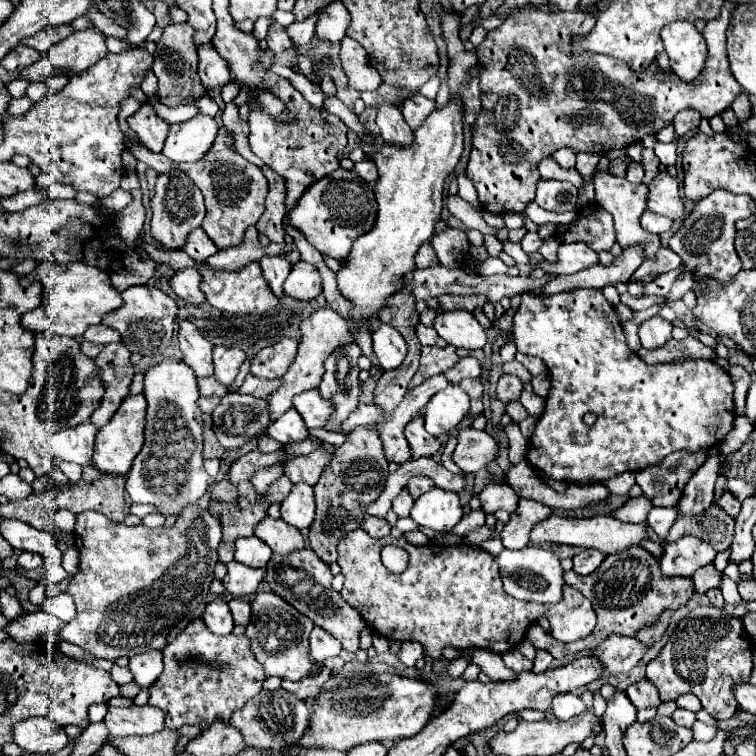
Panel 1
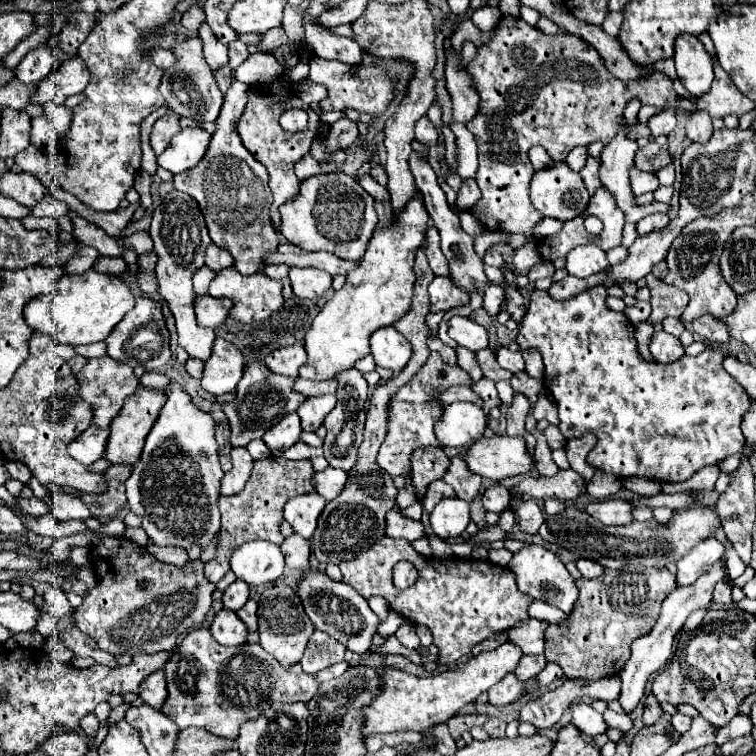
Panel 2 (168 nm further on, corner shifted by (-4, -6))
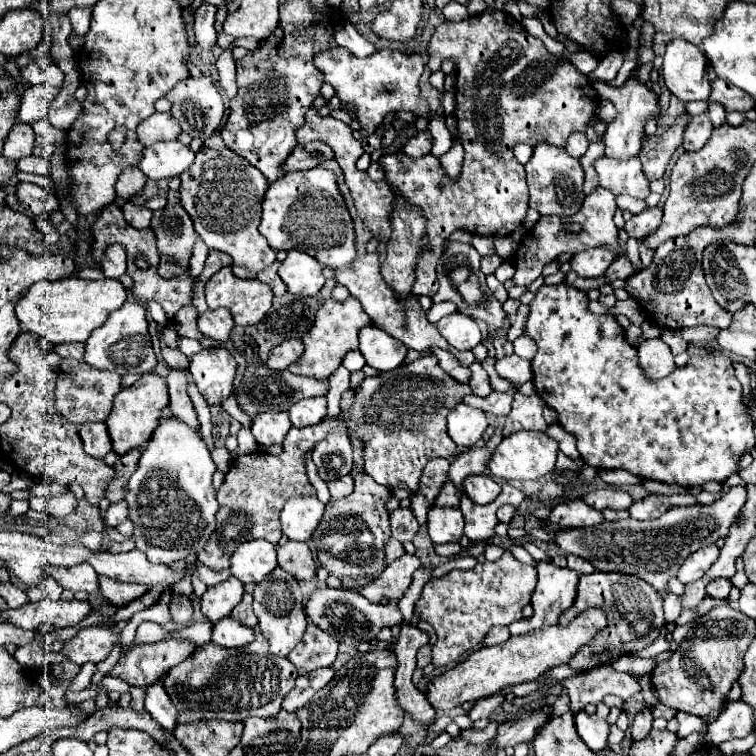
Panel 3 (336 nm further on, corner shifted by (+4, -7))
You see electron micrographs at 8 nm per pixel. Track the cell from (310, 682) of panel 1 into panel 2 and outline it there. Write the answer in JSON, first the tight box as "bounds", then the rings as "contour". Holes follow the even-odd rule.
{"bounds":[163,629,319,739],"contour":[[[197,629],[191,631],[183,643],[175,649],[171,661],[165,665],[165,675],[167,675],[167,691],[169,691],[169,699],[163,705],[163,713],[175,721],[179,725],[179,729],[187,729],[187,727],[201,727],[213,735],[219,737],[227,737],[227,739],[235,739],[239,733],[239,727],[253,717],[261,715],[261,707],[269,701],[279,701],[279,703],[307,703],[315,693],[319,683],[315,681],[313,675],[305,673],[301,669],[301,665],[291,665],[289,669],[281,667],[281,663],[277,663],[277,659],[269,653],[265,653],[265,649],[259,643],[247,643],[241,647],[223,647],[217,641],[213,641],[213,635],[207,629]],[[247,655],[255,657],[255,669],[247,669]]]}

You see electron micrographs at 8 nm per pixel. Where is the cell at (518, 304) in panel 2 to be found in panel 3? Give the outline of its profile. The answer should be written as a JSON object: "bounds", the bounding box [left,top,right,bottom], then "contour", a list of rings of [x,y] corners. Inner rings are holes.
{"bounds":[507,304,529,340],"contour":[[[521,304],[521,306],[519,306],[519,310],[517,310],[517,314],[515,314],[515,318],[513,318],[513,322],[511,322],[511,328],[509,328],[509,334],[507,334],[507,338],[509,338],[509,340],[515,340],[517,336],[521,336],[521,334],[523,334],[527,314],[529,314],[529,306]]]}

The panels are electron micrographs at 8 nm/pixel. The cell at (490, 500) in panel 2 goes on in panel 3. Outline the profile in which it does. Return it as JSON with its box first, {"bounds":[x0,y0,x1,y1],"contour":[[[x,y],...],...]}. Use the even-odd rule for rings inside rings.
{"bounds":[465,476,501,504],"contour":[[[471,476],[465,480],[465,492],[475,504],[489,504],[501,494],[501,486],[491,476]]]}

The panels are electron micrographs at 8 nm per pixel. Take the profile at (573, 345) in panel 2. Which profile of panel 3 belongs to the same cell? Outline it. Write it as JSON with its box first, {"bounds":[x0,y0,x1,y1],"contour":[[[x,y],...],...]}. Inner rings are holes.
{"bounds":[525,284,755,488],"contour":[[[543,284],[537,294],[535,300],[529,304],[531,312],[525,324],[525,334],[529,338],[535,340],[537,344],[537,354],[531,362],[533,366],[533,384],[537,394],[543,398],[543,402],[553,408],[557,412],[557,422],[563,426],[565,432],[573,434],[577,438],[577,450],[583,458],[585,464],[597,468],[597,470],[617,470],[623,468],[643,480],[657,480],[657,482],[667,482],[667,484],[679,484],[685,488],[691,486],[701,486],[707,480],[717,480],[717,482],[725,482],[731,474],[737,472],[737,462],[739,456],[743,452],[749,452],[755,446],[755,432],[753,432],[753,422],[747,418],[745,414],[745,406],[743,406],[743,394],[741,394],[741,382],[735,378],[733,372],[733,364],[731,358],[717,350],[717,352],[705,352],[705,354],[697,354],[691,356],[689,362],[683,368],[675,368],[669,376],[661,378],[661,380],[651,380],[643,374],[643,370],[639,368],[639,360],[637,360],[637,350],[625,340],[625,330],[619,326],[619,322],[615,320],[615,316],[611,314],[593,314],[589,310],[589,298],[583,290],[565,286],[565,284],[557,284],[557,286],[547,286]]]}

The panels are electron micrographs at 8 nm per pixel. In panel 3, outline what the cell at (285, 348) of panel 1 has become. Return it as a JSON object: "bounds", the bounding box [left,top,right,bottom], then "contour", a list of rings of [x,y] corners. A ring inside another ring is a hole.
{"bounds":[267,338,303,370],"contour":[[[299,338],[283,340],[279,346],[275,346],[269,354],[267,366],[271,370],[285,370],[291,362],[297,362],[297,358],[303,354],[303,342]]]}

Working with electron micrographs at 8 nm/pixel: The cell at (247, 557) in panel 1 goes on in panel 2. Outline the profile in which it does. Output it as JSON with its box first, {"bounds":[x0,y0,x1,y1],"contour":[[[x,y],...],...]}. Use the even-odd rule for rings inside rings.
{"bounds":[231,541,285,585],"contour":[[[249,541],[231,557],[231,571],[249,585],[275,583],[285,569],[281,549],[269,541]]]}

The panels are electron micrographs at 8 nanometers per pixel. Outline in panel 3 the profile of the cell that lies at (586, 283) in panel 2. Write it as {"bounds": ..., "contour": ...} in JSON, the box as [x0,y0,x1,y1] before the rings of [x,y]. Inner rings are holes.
{"bounds":[603,256,633,282],"contour":[[[619,256],[603,276],[607,278],[607,282],[613,282],[617,278],[629,278],[631,274],[633,274],[633,268],[631,268],[627,256]]]}

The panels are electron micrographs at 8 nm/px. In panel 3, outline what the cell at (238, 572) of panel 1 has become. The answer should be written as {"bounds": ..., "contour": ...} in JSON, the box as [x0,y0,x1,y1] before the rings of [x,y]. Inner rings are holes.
{"bounds":[201,576,243,622],"contour":[[[231,576],[229,580],[207,588],[207,592],[201,598],[201,610],[211,622],[217,622],[229,616],[229,612],[241,602],[243,592],[243,584]]]}

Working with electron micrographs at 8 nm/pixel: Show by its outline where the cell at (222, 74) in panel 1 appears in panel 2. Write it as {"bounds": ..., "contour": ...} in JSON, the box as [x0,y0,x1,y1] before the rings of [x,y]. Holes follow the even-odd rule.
{"bounds":[199,23,229,71],"contour":[[[201,23],[199,39],[203,41],[203,57],[213,71],[217,71],[221,65],[229,63],[227,45],[221,45],[221,41],[217,41],[217,37],[213,37],[213,31],[209,29],[209,25]]]}

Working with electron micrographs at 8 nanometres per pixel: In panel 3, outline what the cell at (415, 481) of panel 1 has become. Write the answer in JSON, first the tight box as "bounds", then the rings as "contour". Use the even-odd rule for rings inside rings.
{"bounds":[435,480,461,506],"contour":[[[447,480],[447,482],[441,486],[441,490],[439,490],[437,498],[435,498],[435,504],[437,504],[437,506],[459,506],[459,498],[461,498],[461,494],[459,494],[457,488]]]}

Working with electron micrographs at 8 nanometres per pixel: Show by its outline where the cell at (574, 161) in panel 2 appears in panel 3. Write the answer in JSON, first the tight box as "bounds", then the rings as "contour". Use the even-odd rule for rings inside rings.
{"bounds":[565,134,589,158],"contour":[[[571,134],[571,138],[569,138],[565,150],[567,150],[569,156],[581,158],[581,156],[587,152],[587,146],[589,146],[589,142],[587,142],[585,134]]]}

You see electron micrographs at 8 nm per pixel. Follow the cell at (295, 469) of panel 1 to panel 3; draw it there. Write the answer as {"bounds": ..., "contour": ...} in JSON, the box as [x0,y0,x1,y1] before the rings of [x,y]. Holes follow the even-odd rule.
{"bounds":[327,476,353,498],"contour":[[[341,476],[337,480],[329,480],[327,488],[331,492],[331,498],[345,498],[353,492],[353,478],[351,476]]]}

